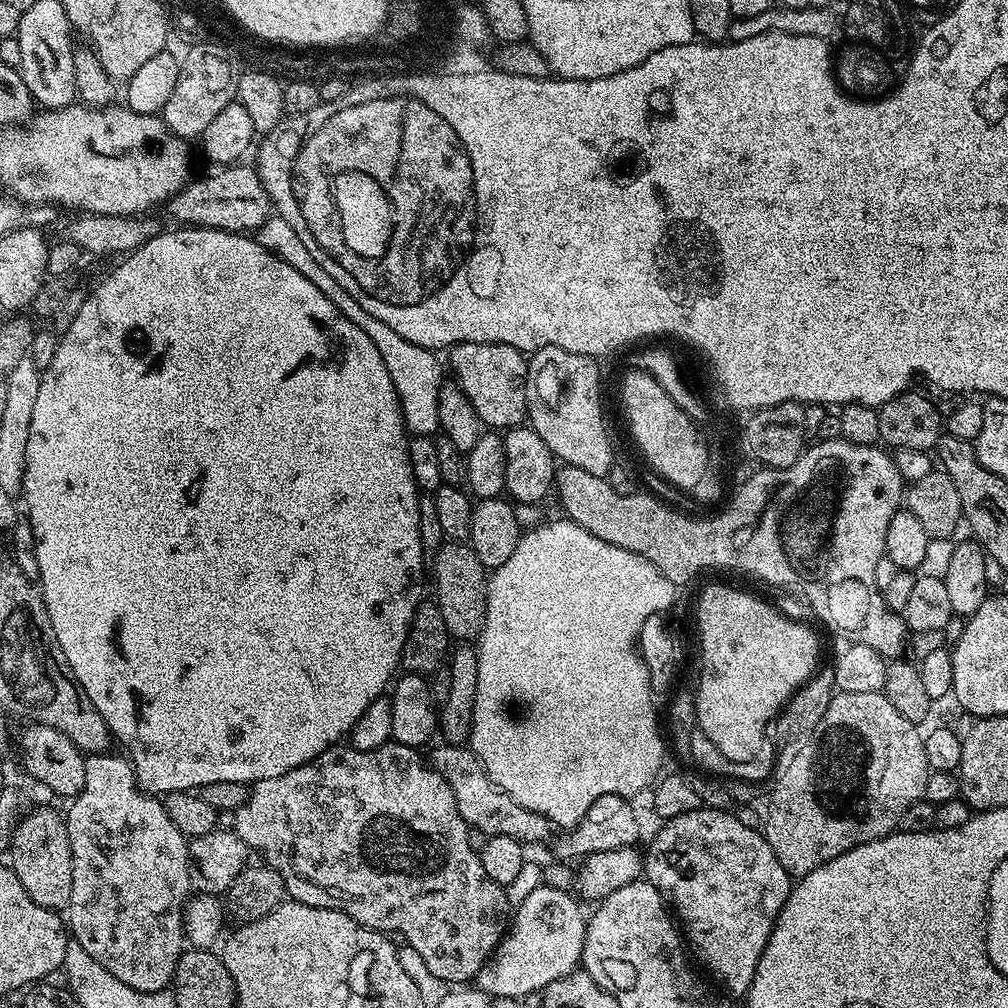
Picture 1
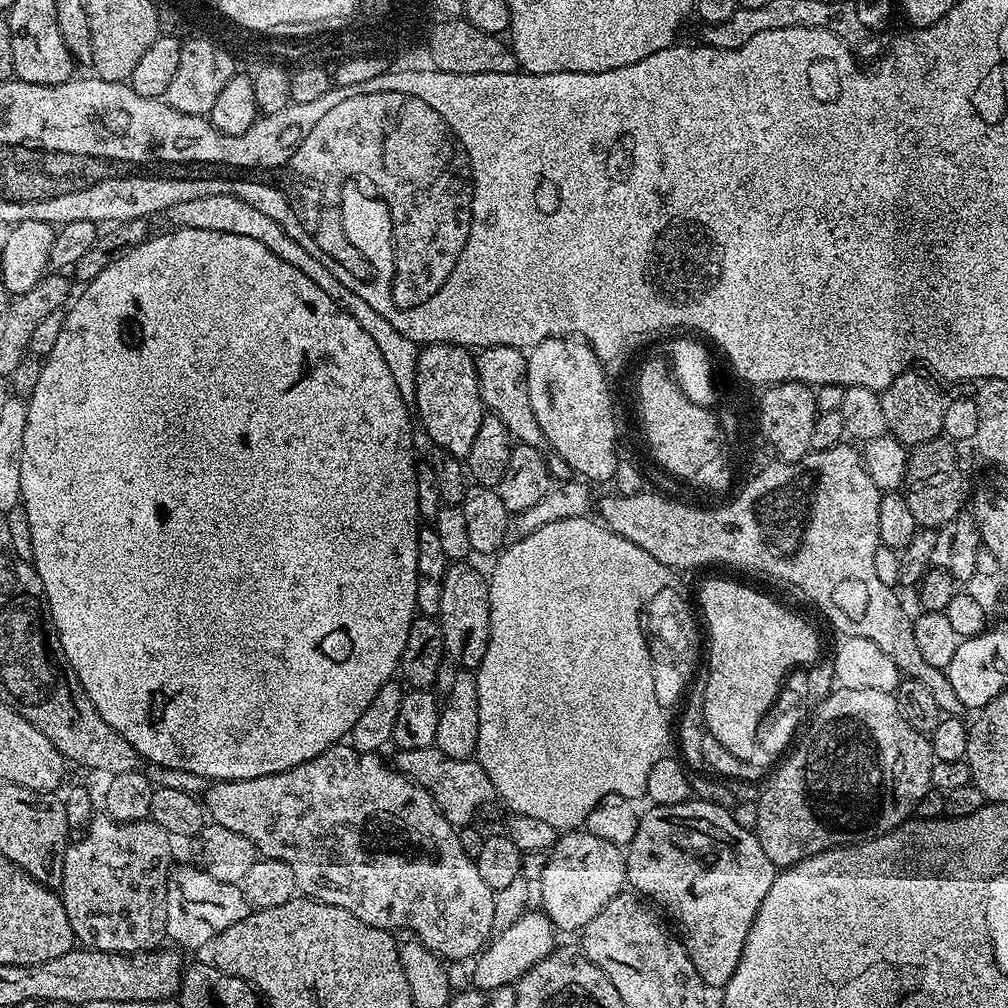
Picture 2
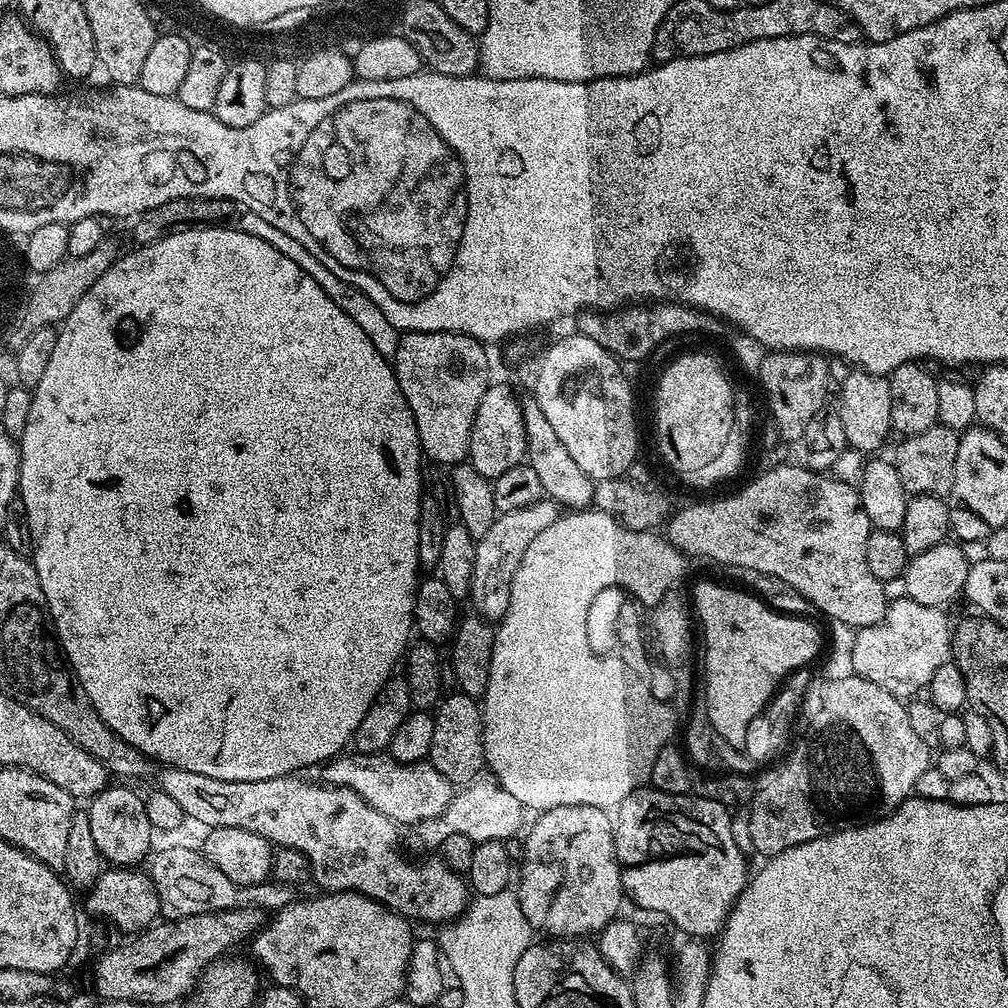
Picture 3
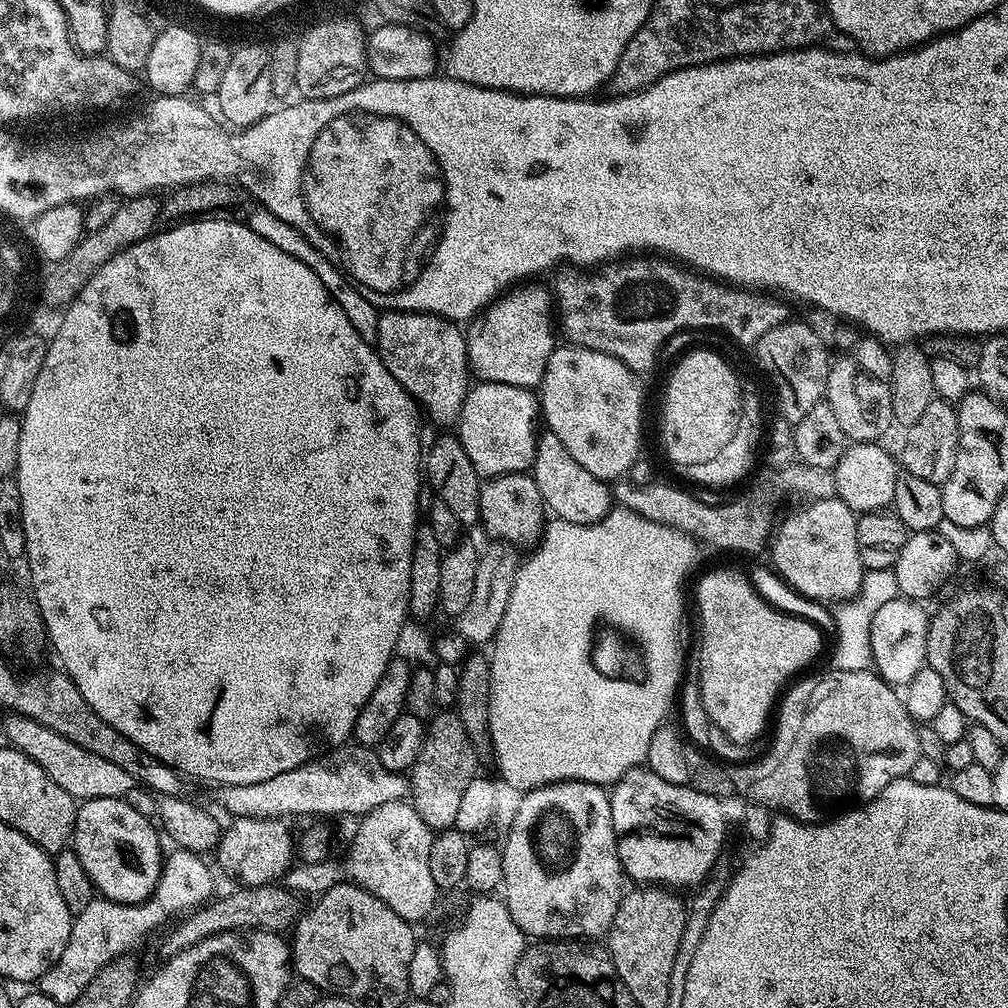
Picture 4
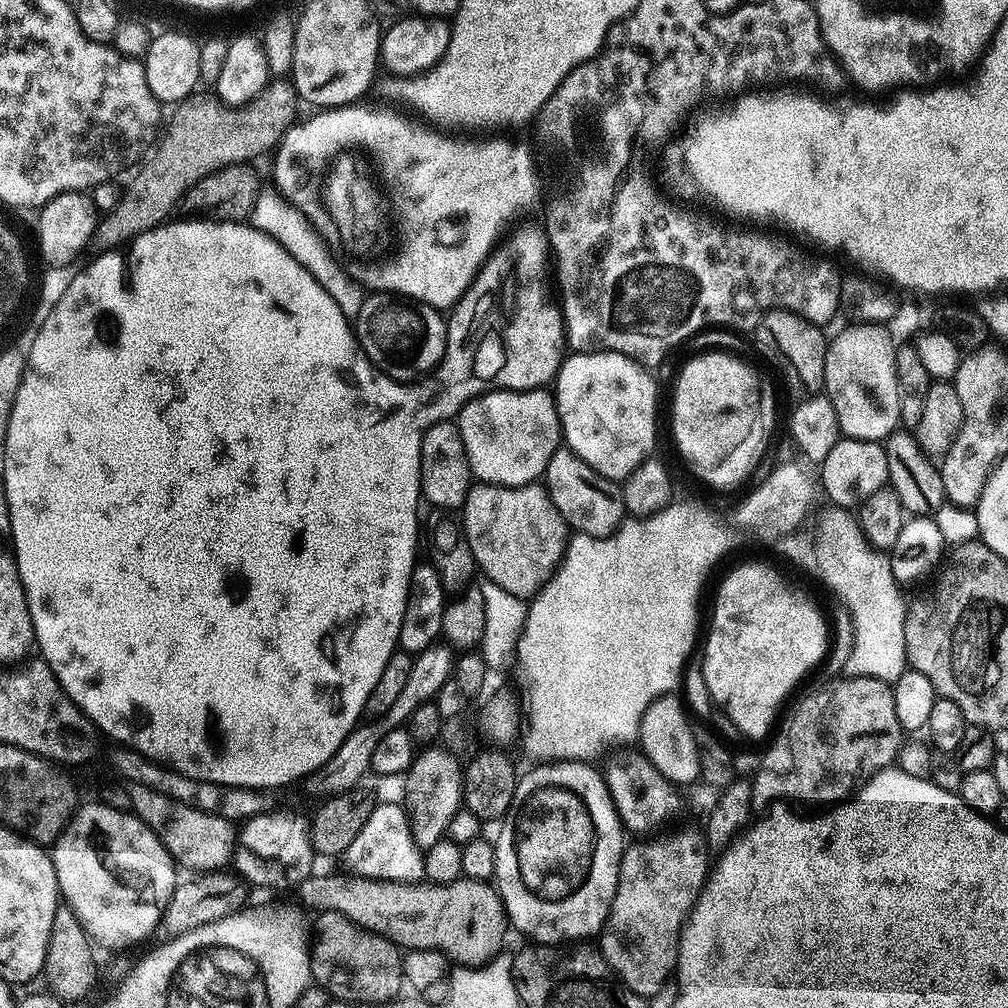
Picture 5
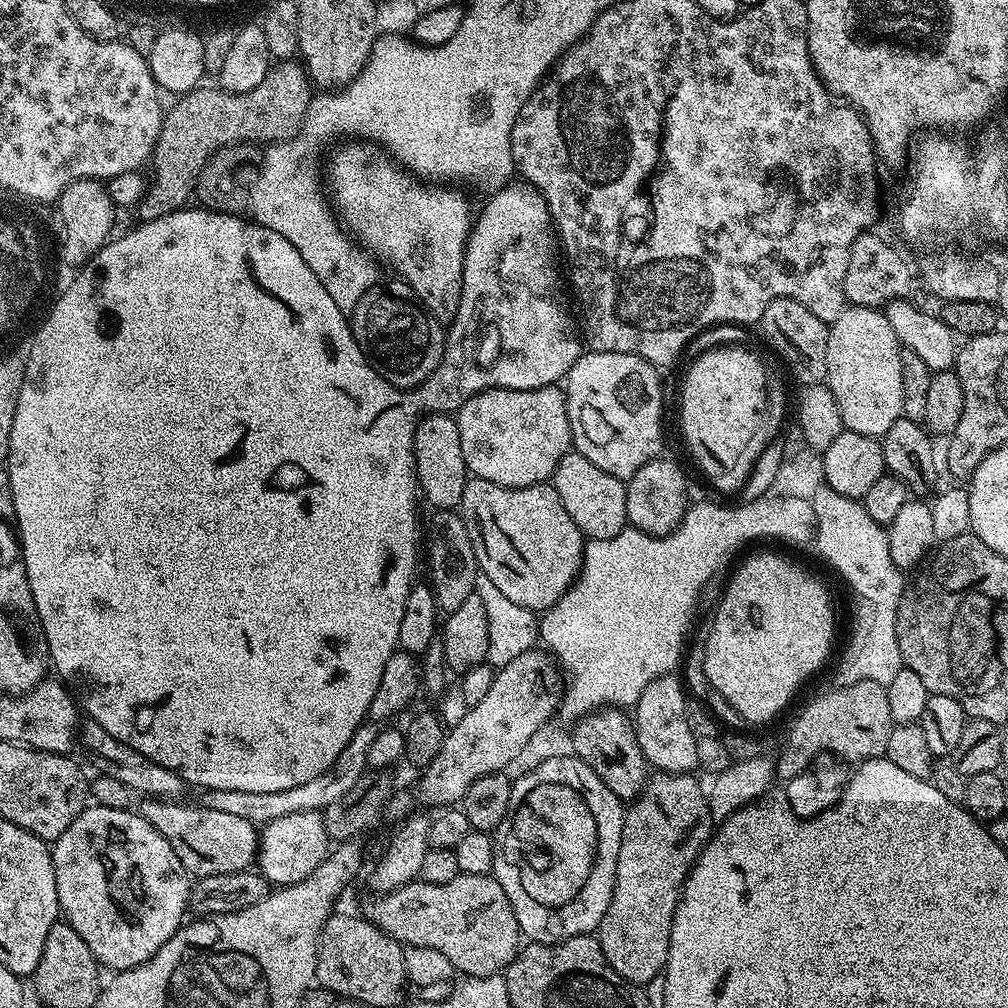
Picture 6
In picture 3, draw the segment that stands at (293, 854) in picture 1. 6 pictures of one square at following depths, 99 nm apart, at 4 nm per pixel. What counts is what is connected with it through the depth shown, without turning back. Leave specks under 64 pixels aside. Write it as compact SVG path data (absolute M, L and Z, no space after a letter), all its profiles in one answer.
M161 767L159 791L170 794L170 798L175 798L178 806L182 806L185 817L189 821L197 820L198 823L204 824L205 829L209 828L241 828L242 830L250 830L252 834L262 834L262 838L266 838L268 843L275 846L277 849L293 848L302 852L310 865L310 876L314 881L316 879L317 889L329 892L360 892L363 896L368 896L372 900L376 900L380 904L385 904L387 908L391 908L400 913L401 916L409 921L417 922L416 920L425 920L428 924L436 924L435 926L443 925L445 922L455 921L459 919L465 912L466 907L470 903L470 885L461 873L456 872L447 864L443 858L437 860L424 860L421 864L415 864L412 860L407 860L400 853L400 848L396 843L399 842L400 836L396 833L398 829L397 821L391 820L388 816L383 816L374 806L370 806L360 797L357 792L329 784L327 782L319 782L315 784L312 780L303 780L303 775L289 774L279 776L278 778L270 778L269 780L219 780L218 778L206 778L206 774L194 774L190 770L182 770L181 768Z

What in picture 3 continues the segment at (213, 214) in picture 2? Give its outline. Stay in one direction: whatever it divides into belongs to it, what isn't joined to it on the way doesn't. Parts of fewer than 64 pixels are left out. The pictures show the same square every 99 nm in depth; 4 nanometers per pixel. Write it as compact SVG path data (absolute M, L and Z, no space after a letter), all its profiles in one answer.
M245 211L243 215L239 217L241 220L238 220L240 231L254 234L254 238L262 238L266 242L270 242L270 246L282 250L282 254L286 254L286 258L290 258L290 262L298 262L298 266L302 266L302 270L306 270L306 274L310 274L310 278L314 278L314 282L318 282L318 286L322 286L322 290L326 290L326 294L332 299L333 304L338 305L346 314L350 314L350 318L354 318L354 323L366 333L366 338L370 338L370 342L373 344L374 350L378 350L378 354L389 358L395 357L401 333L390 322L390 318L386 318L386 314L382 314L382 310L378 310L378 306L374 306L374 302L370 302L370 298L366 298L366 294L362 294L362 290L358 290L353 284L342 282L342 278L338 278L338 274L334 274L331 270L326 270L326 266L322 266L322 262L318 262L318 258L314 258L314 254L310 254L310 250L306 250L306 246L302 246L302 242L294 242L294 238L290 238L290 234L285 234L283 230L277 230L271 222L258 218L258 214L250 211Z

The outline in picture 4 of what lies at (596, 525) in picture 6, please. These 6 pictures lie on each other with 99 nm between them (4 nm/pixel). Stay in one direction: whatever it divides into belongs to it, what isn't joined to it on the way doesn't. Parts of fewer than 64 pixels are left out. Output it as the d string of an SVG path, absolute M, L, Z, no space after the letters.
M544 430L536 441L536 457L530 474L542 494L544 507L555 519L574 522L575 524L596 524L608 517L614 508L614 492L605 481L594 478L590 470L582 467L576 459L562 446L558 434Z

